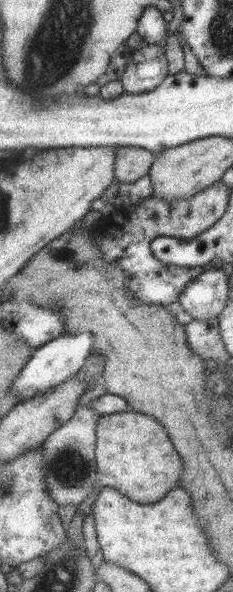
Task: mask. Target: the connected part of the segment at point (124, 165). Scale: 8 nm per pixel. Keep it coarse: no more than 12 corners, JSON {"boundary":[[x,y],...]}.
{"boundary":[[119,146],[114,179],[133,183],[147,174],[155,153]]}

